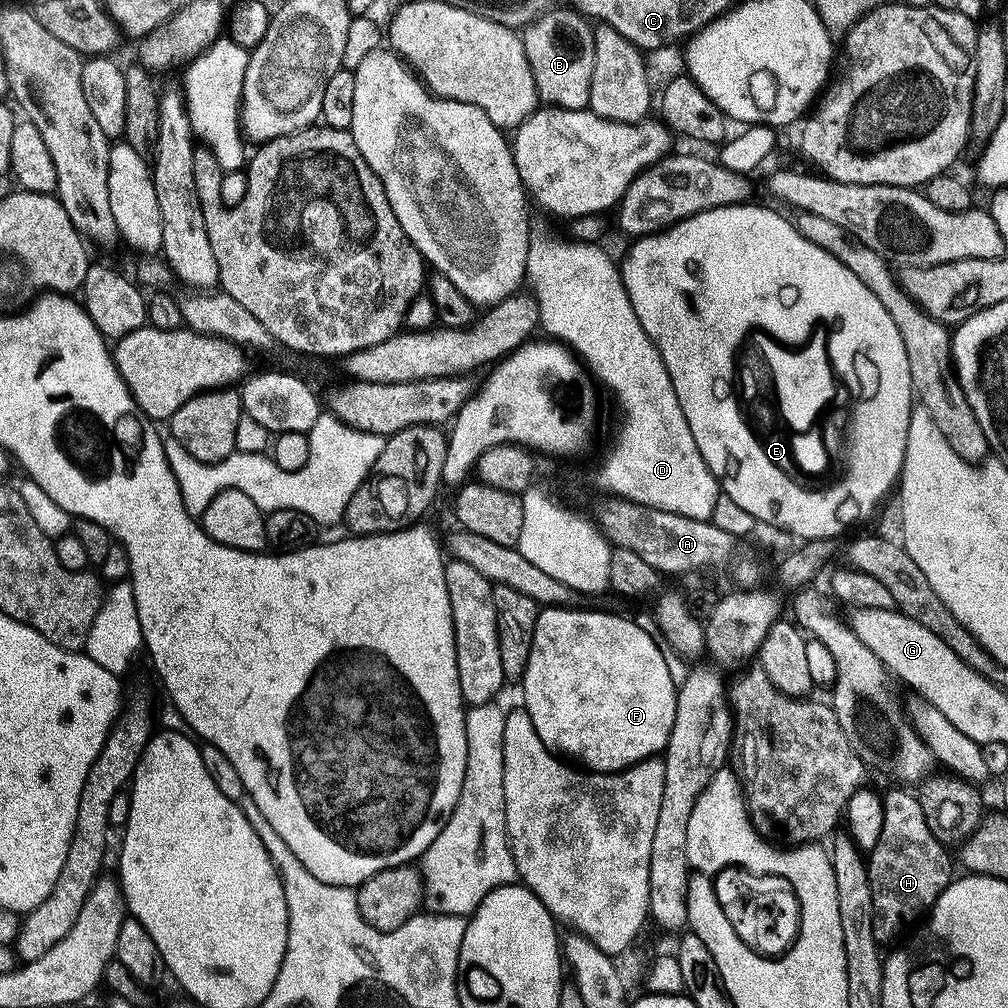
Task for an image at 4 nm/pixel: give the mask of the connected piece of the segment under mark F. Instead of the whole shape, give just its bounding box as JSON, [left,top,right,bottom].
[522,606,678,776]

